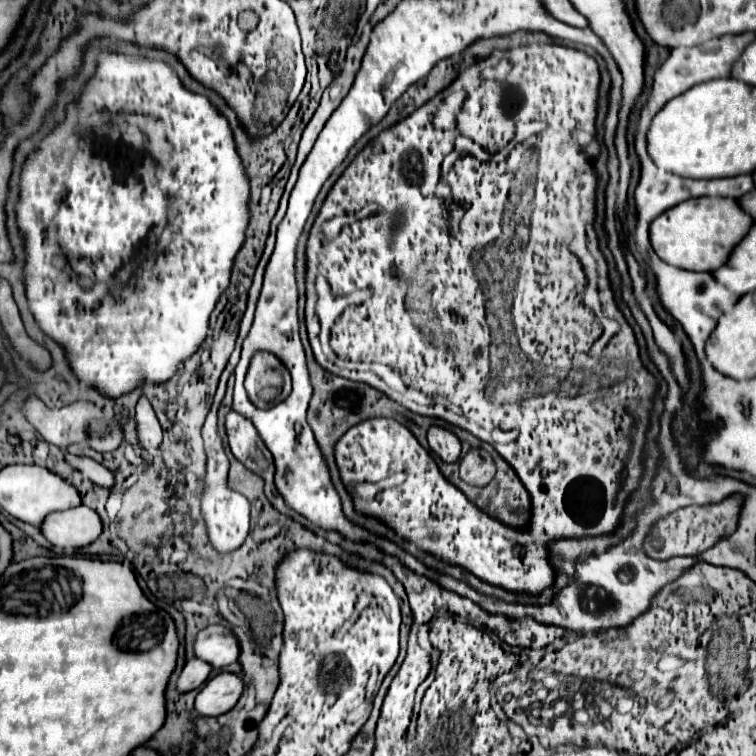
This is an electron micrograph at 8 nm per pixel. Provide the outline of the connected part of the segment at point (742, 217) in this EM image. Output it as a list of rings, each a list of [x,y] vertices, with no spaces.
[[[702,196],[660,214],[650,224],[650,244],[658,258],[670,266],[692,272],[714,272],[728,260],[732,248],[746,236],[750,226],[752,218],[740,210],[736,200]]]

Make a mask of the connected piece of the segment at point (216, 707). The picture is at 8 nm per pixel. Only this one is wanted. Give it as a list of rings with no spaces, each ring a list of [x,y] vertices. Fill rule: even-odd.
[[[218,672],[198,692],[194,710],[200,716],[220,716],[238,702],[242,690],[244,690],[244,684],[240,676],[230,672]]]

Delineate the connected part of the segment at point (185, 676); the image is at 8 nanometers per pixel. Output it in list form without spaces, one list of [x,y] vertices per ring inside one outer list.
[[[192,658],[190,662],[186,662],[186,666],[182,670],[182,674],[180,674],[178,682],[176,682],[176,690],[180,694],[196,690],[210,678],[210,674],[212,674],[212,666],[210,664],[202,662],[198,658]]]

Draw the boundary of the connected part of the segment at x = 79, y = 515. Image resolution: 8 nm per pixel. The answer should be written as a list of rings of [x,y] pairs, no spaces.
[[[76,506],[64,512],[48,514],[38,526],[44,538],[58,548],[82,548],[94,542],[100,532],[100,516],[88,506]]]

